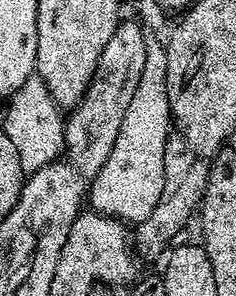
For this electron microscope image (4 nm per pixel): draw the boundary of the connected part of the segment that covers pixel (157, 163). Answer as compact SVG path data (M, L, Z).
M147 41L144 72L140 72L140 84L136 84L136 93L132 95L132 100L128 104L128 112L124 112L124 124L120 124L120 136L116 136L116 144L112 144L108 160L104 160L100 172L88 186L88 206L91 211L108 218L117 218L126 224L137 224L150 215L152 208L156 208L160 192L164 188L164 148L170 135L167 80L168 56L165 45L161 41Z

